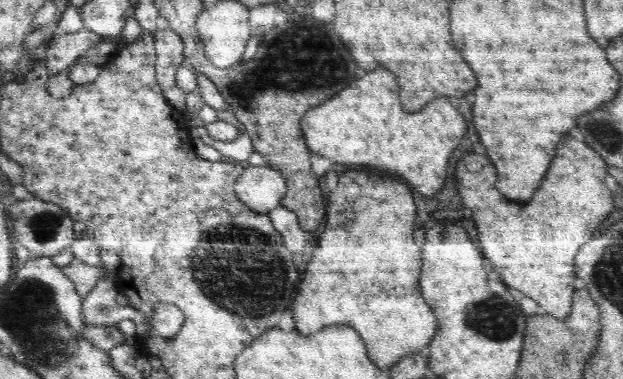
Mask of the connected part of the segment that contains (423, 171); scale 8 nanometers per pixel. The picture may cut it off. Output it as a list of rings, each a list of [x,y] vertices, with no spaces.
[[[388,69],[356,79],[328,103],[304,113],[301,128],[308,150],[340,165],[372,165],[406,179],[422,197],[434,197],[444,187],[448,159],[466,133],[464,117],[448,101],[436,101],[418,113],[404,113],[400,103],[378,101],[398,101],[398,83]]]

